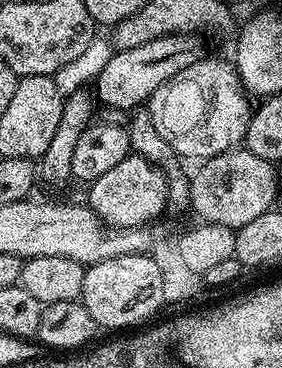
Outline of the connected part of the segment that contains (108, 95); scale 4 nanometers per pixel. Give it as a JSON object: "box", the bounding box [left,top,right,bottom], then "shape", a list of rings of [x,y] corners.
{"box":[94,37,194,110],"shape":[[[168,37],[158,39],[154,42],[146,42],[146,46],[138,46],[134,50],[113,51],[110,62],[106,62],[105,68],[97,74],[94,81],[94,96],[108,108],[124,108],[131,110],[141,107],[178,70],[190,66],[194,59],[193,53],[190,54],[184,49],[185,41],[180,38]]]}

